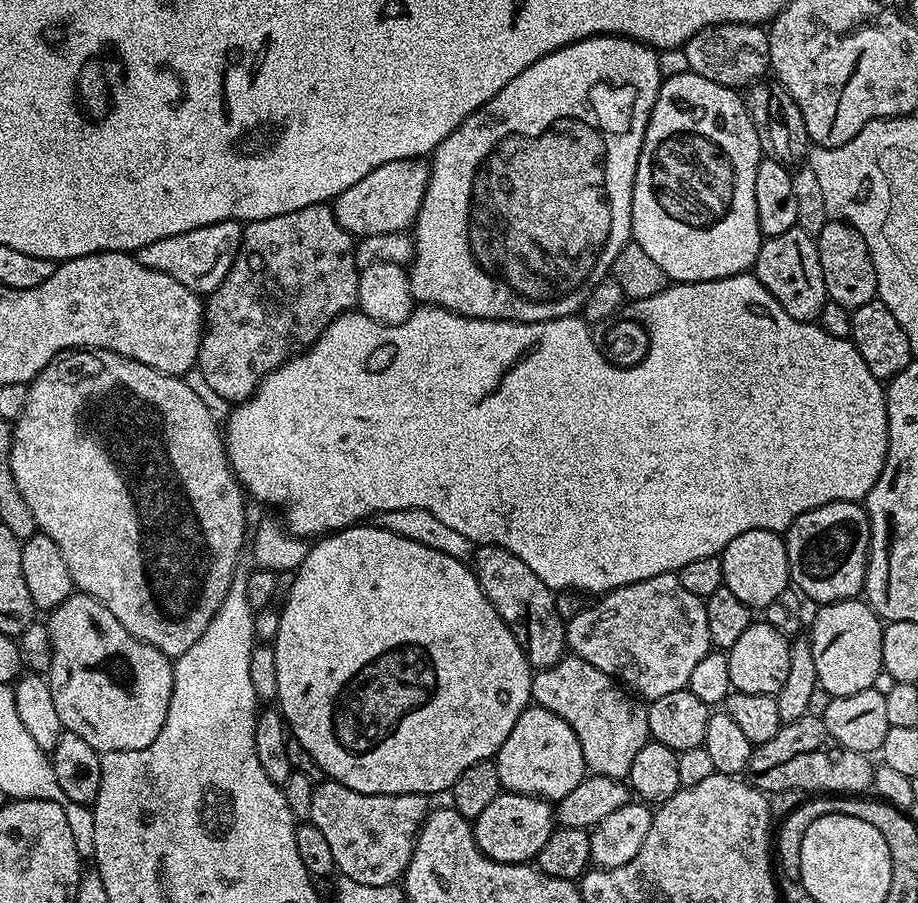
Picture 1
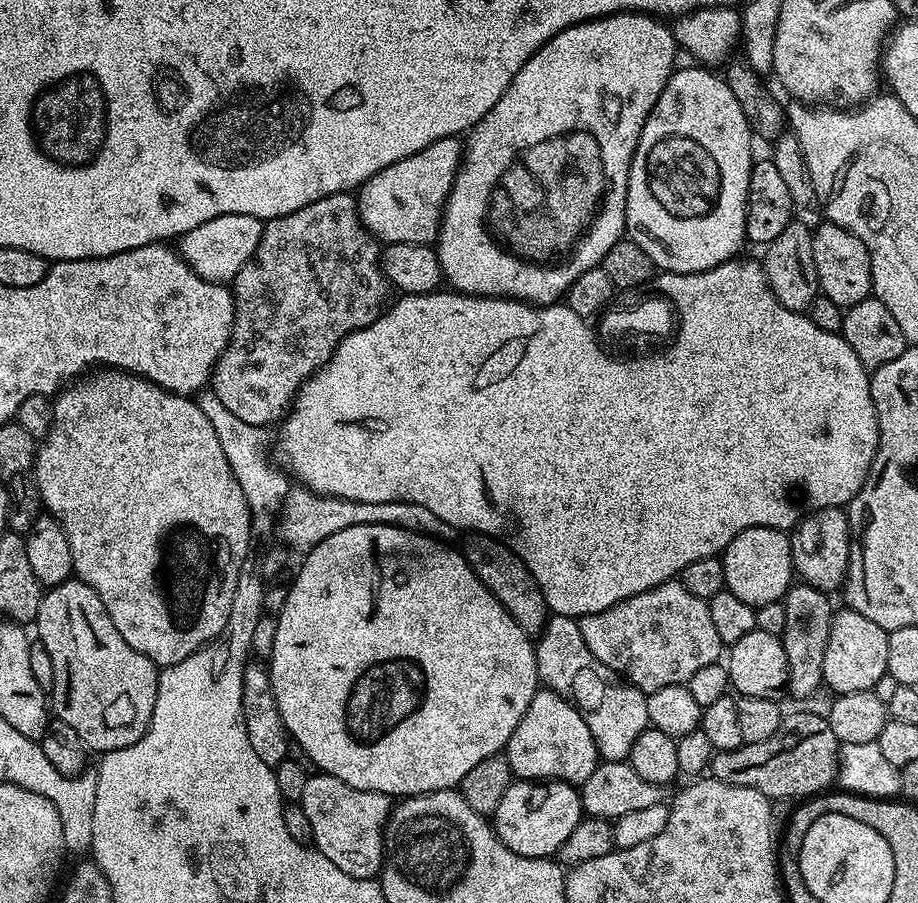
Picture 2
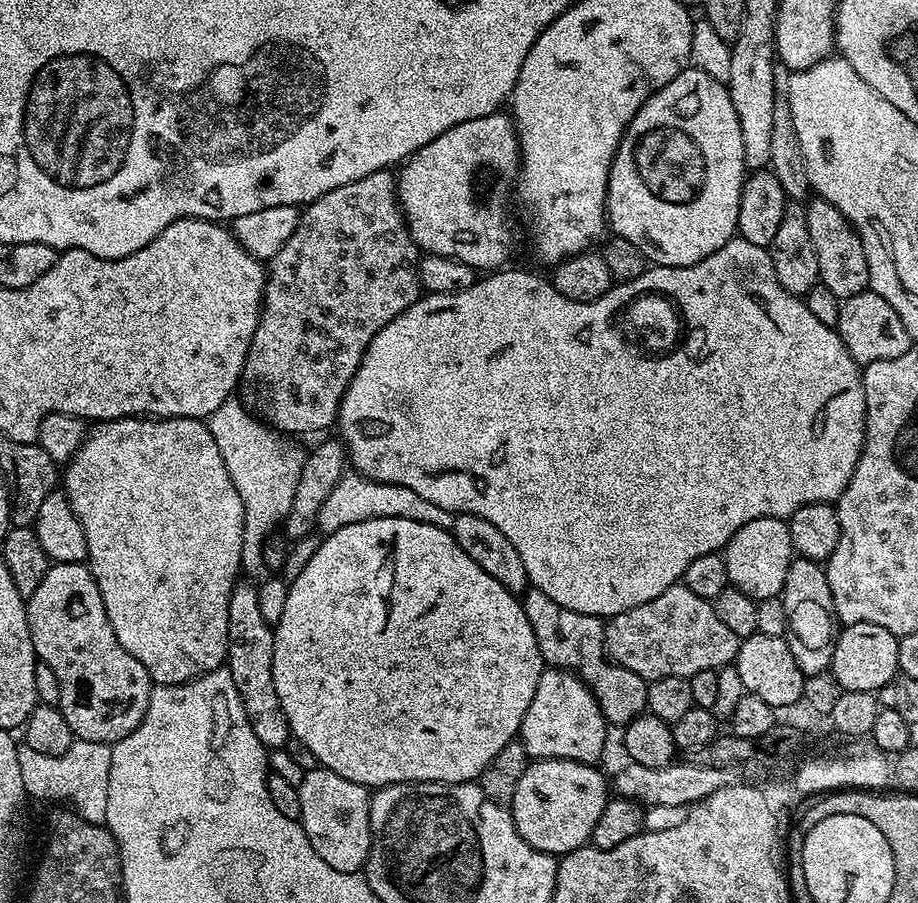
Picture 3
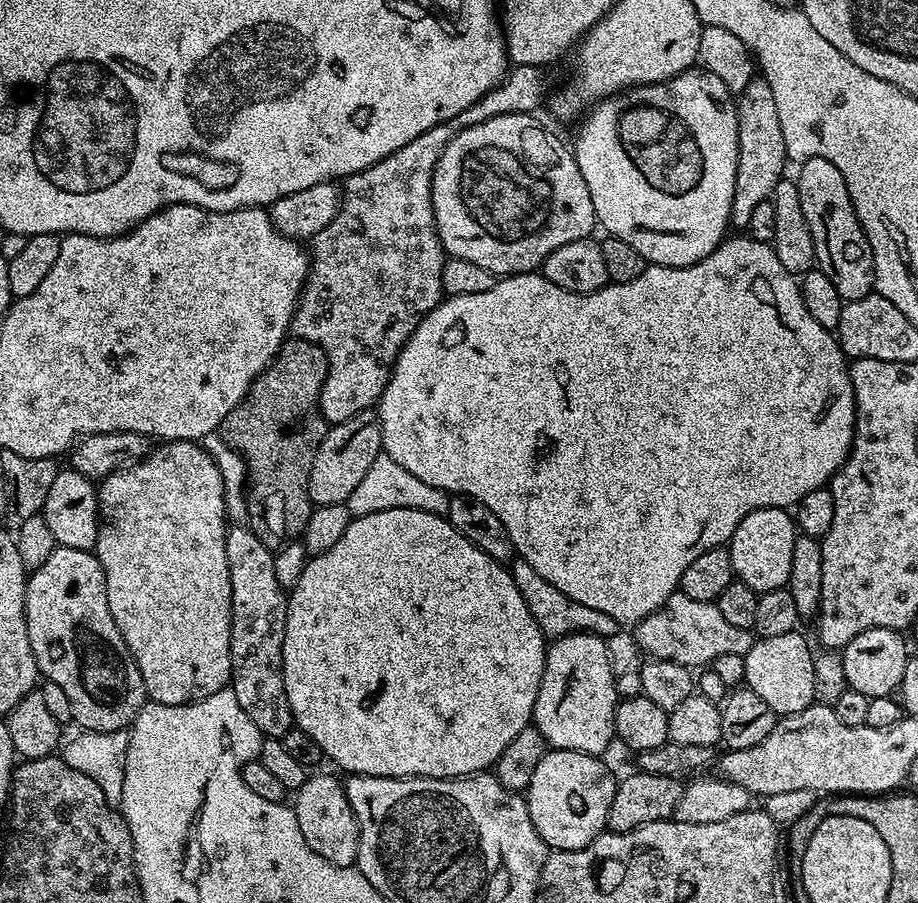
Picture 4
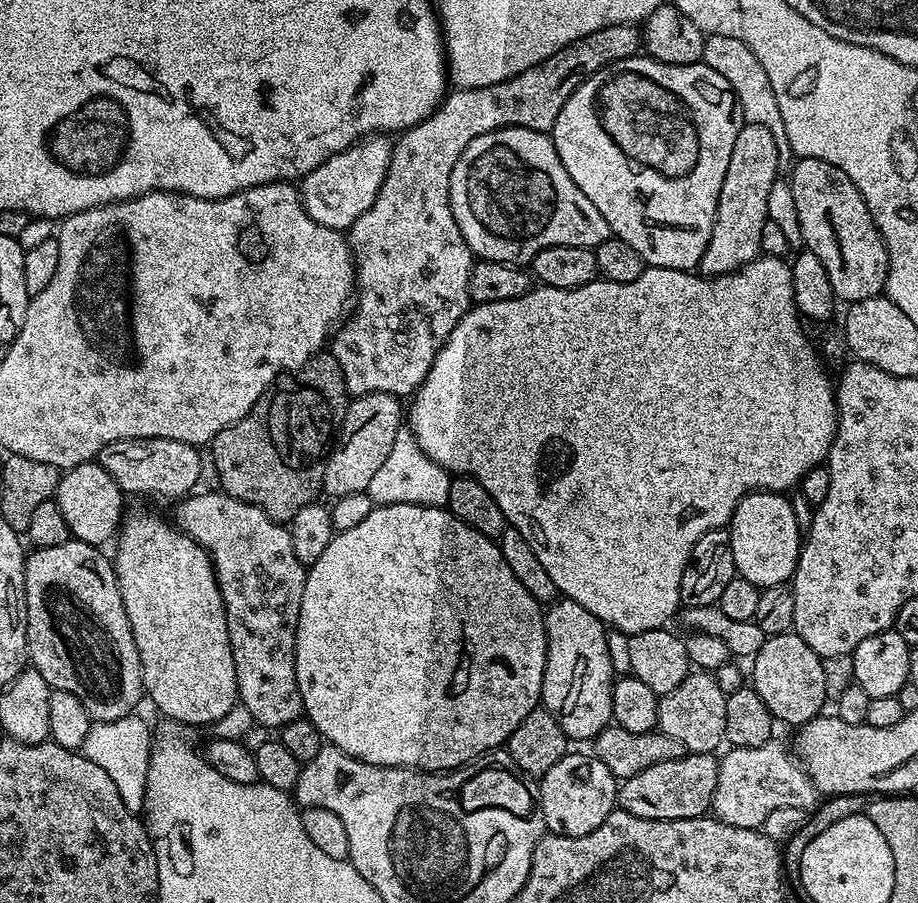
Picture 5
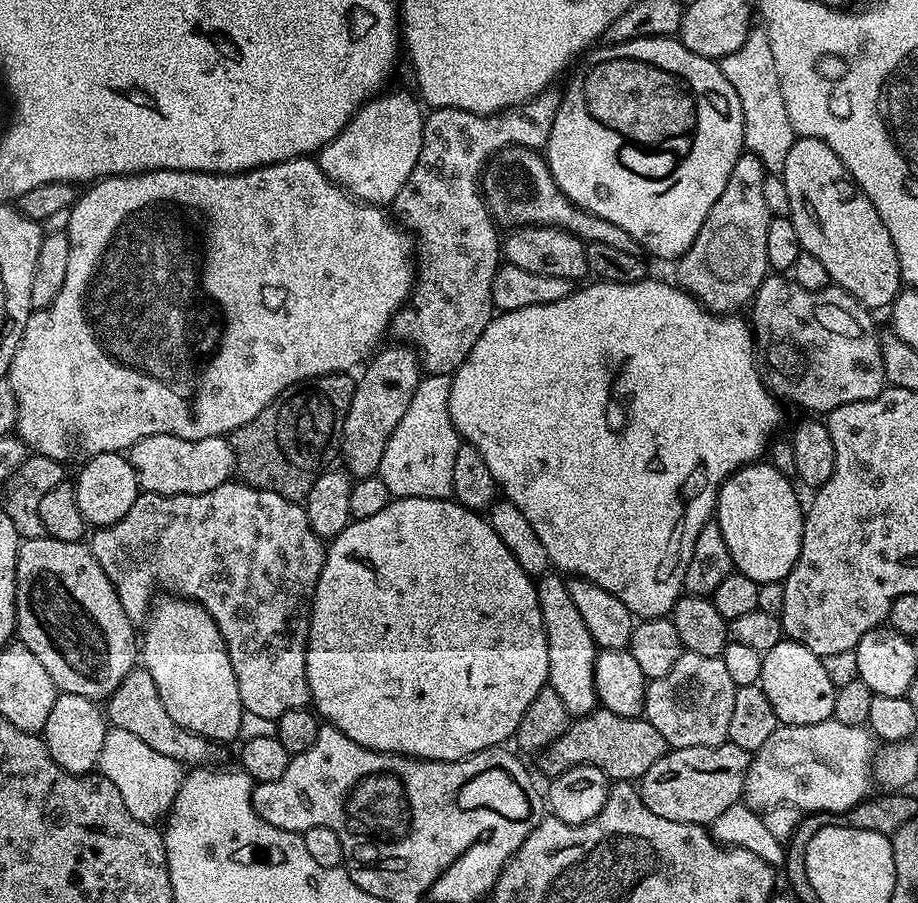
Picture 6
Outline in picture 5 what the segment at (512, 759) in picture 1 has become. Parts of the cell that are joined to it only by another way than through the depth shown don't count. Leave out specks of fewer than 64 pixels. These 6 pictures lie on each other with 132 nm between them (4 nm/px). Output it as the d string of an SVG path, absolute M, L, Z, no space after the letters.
M560 598L547 605L544 629L548 635L548 649L540 691L542 707L554 714L554 722L562 726L569 741L591 742L601 730L613 723L614 675L606 625L594 618L586 606L578 606L578 602Z

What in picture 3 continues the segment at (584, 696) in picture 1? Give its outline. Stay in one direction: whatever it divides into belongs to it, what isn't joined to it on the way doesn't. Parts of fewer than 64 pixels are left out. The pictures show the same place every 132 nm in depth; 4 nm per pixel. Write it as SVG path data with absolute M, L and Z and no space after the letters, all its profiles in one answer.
M529 587L523 593L522 603L526 619L530 621L530 630L534 630L534 638L538 638L538 650L545 665L575 672L594 694L609 725L627 726L647 709L649 681L634 674L634 670L626 670L609 659L604 646L605 621L601 617L578 614L578 610L566 610L566 606L558 606L554 598L534 587Z

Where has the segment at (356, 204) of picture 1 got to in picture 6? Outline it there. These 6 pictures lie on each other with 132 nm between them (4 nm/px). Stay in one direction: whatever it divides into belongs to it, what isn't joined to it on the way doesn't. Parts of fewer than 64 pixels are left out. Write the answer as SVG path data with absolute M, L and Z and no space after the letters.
M509 146L499 153L498 160L504 164L493 163L482 176L483 207L497 225L504 227L505 224L505 229L508 230L529 226L560 228L564 232L579 236L585 242L606 242L606 246L626 250L626 254L641 255L640 244L634 242L634 238L630 238L630 234L626 234L622 226L614 226L582 210L574 202L570 202L570 198L566 198L562 190L558 190L548 169L547 159L539 151Z

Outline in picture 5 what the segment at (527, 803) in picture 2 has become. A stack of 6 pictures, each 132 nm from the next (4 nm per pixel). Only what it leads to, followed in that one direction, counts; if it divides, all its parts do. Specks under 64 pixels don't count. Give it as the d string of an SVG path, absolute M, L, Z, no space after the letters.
M569 754L554 762L546 774L539 777L540 809L544 815L544 827L553 836L585 836L602 822L617 807L618 781L606 770L606 766L595 754L575 756Z

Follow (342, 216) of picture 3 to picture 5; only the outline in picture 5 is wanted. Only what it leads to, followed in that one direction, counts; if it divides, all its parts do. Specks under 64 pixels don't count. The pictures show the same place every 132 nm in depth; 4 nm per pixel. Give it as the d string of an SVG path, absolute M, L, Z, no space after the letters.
M635 23L602 26L602 30L594 30L594 34L586 34L586 38L578 38L574 42L570 42L565 48L558 50L558 54L550 54L550 58L538 62L538 66L530 66L526 70L522 70L522 74L518 74L514 78L494 82L494 86L456 88L449 91L444 99L440 101L440 105L427 118L415 124L413 128L405 128L403 132L395 137L392 145L390 166L386 170L386 178L378 190L378 198L374 198L374 204L370 206L370 210L366 210L366 214L362 214L362 218L358 218L358 222L354 222L346 232L348 248L352 252L353 260L356 261L356 287L354 289L356 313L352 317L349 315L335 329L330 340L330 351L334 358L338 358L338 366L342 366L342 374L344 375L349 397L355 398L366 394L374 394L375 392L385 392L391 396L401 398L411 397L426 378L438 350L442 350L446 338L450 338L454 326L458 326L458 322L467 314L470 305L473 303L470 294L470 270L474 263L474 257L470 246L466 246L466 238L462 238L462 230L458 230L458 222L454 222L454 214L450 210L450 174L454 174L454 162L458 162L462 150L466 150L466 146L470 146L470 142L474 142L474 138L482 138L482 134L502 130L503 128L529 128L530 130L551 133L554 122L558 118L558 110L562 110L562 106L566 106L566 98L570 98L570 94L574 94L574 90L578 90L578 86L582 86L582 82L586 82L588 76L602 70L607 64L613 64L619 60L625 60L637 55L641 48L642 32Z

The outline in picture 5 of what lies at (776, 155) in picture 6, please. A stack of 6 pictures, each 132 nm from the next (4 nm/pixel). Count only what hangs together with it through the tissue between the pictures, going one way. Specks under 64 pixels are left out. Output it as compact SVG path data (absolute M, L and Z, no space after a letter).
M709 36L704 42L704 59L702 61L710 70L718 70L736 95L738 112L749 124L766 126L770 134L774 134L774 143L778 146L778 158L781 165L788 166L793 163L792 147L786 138L786 126L782 126L782 110L778 110L778 98L774 98L774 86L770 86L770 77L762 62L754 58L754 50L746 46L746 42L738 42L738 38L726 38L725 36Z

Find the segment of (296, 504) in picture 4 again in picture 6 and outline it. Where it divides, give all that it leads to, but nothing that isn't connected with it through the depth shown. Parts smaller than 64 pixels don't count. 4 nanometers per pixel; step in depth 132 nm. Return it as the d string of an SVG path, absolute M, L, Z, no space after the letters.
M342 372L314 376L287 388L258 418L246 422L246 426L238 426L230 434L236 459L235 475L251 488L270 490L287 500L303 501L321 474L324 451L331 444L333 447L344 427L355 389L356 380Z

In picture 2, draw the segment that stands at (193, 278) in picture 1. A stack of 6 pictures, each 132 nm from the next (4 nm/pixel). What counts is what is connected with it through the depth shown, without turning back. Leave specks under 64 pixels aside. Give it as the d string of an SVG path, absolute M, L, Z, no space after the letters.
M222 214L194 226L186 235L179 237L180 257L192 267L194 274L215 284L227 285L246 266L246 262L258 250L258 242L264 233L265 221L250 214Z

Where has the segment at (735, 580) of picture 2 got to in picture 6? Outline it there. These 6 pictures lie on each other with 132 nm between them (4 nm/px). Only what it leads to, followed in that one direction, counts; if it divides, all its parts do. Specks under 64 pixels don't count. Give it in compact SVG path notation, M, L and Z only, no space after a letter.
M771 462L746 464L720 488L714 523L722 530L732 567L755 584L783 581L802 550L805 509L796 497L797 485Z

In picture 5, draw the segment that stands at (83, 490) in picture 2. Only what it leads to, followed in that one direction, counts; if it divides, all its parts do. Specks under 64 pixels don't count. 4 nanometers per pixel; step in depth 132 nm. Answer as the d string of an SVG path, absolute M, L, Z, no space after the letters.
M131 512L123 517L114 540L114 567L118 590L122 594L122 606L126 606L126 618L130 618L134 646L138 646L144 696L152 699L153 706L162 715L180 724L214 726L226 718L232 708L237 707L238 693L226 610L212 557L196 537L181 532L175 523L167 524L152 512Z

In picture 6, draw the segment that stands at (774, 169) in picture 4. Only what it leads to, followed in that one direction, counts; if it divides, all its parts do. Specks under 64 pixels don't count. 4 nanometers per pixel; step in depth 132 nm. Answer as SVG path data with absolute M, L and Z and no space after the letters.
M745 151L740 155L738 162L734 162L734 170L730 170L730 178L726 178L726 190L722 190L718 202L710 206L710 214L706 214L706 222L702 222L702 230L698 230L698 238L694 238L690 250L686 250L686 254L679 257L675 265L675 279L679 287L690 293L710 312L732 314L740 310L736 308L743 304L745 307L760 289L760 283L770 274L766 258L766 229L769 228L773 215L766 206L765 179L762 162L753 152Z

